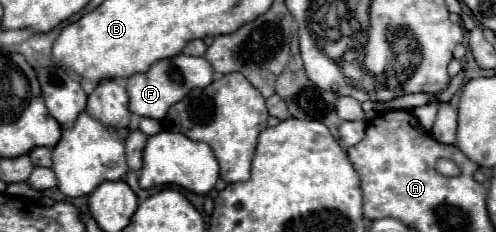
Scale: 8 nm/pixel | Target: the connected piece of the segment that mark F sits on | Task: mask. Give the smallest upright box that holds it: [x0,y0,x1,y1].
[126,55,214,119]

